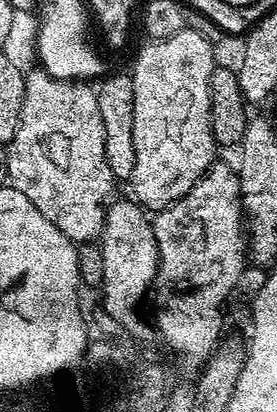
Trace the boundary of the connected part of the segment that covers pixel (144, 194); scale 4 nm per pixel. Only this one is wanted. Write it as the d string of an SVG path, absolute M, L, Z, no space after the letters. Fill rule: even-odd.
M188 26L182 28L177 34L173 34L173 38L165 38L164 40L152 40L144 43L144 48L140 50L135 56L135 69L129 72L131 81L133 82L133 154L135 161L133 162L133 174L129 181L129 187L132 188L134 199L138 201L144 209L158 210L160 208L167 208L170 204L175 204L185 194L189 194L189 190L193 190L195 183L202 178L207 171L211 169L212 164L216 163L217 145L214 138L209 138L211 132L211 103L209 102L209 78L211 72L216 68L213 44L208 37L203 36L202 33L194 27ZM145 98L163 98L163 102L151 102L147 100L147 126L145 126Z

